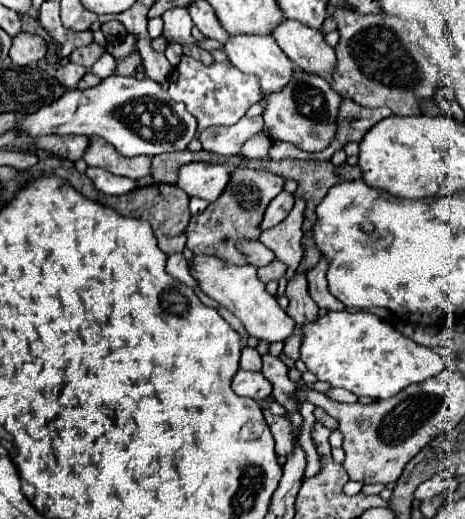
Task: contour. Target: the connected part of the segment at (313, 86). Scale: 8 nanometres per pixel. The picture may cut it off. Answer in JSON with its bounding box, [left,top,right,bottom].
[264,69,342,151]

